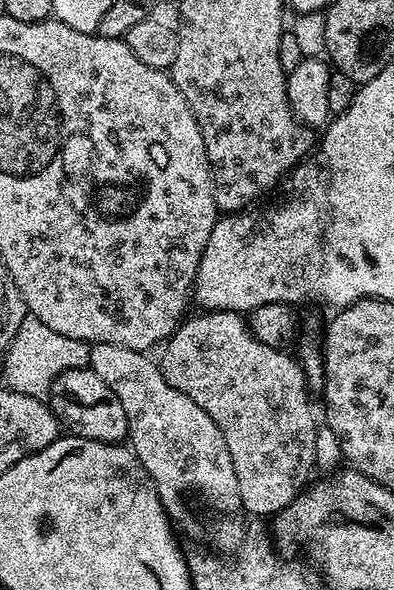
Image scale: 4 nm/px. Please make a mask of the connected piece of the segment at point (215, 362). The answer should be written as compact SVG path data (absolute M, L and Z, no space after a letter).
M222 309L216 311L198 312L198 317L192 315L186 316L181 324L177 326L177 330L173 332L169 340L164 342L163 348L160 350L159 364L163 379L167 379L167 383L171 383L171 387L175 387L179 391L183 391L183 395L187 395L191 399L195 399L195 403L199 403L199 407L203 407L203 411L207 411L207 415L211 415L211 419L215 419L215 423L219 427L219 431L223 431L223 439L227 443L227 451L231 451L231 463L235 465L235 479L239 479L239 495L241 496L241 508L247 514L254 513L257 517L265 517L268 513L276 515L282 512L286 506L293 502L299 492L299 484L297 485L297 476L301 473L301 460L307 455L307 437L305 441L305 433L312 434L315 429L313 423L313 409L309 406L309 401L305 398L307 394L307 386L305 384L305 370L296 360L293 361L284 353L284 348L276 345L265 345L258 337L250 331L246 318L240 313L228 313Z

